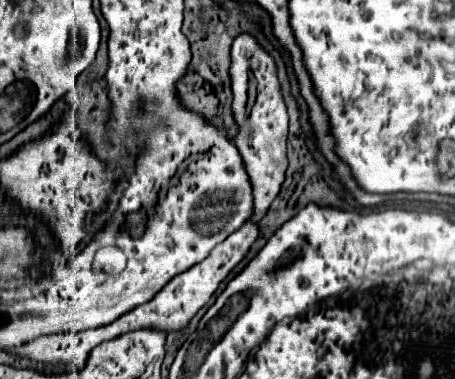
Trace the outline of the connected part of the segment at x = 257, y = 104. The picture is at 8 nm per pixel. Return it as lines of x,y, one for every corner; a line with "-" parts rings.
244,32
234,38
232,44
232,110
234,118
240,126
240,134
234,138
236,148
240,150
246,172
250,176
254,188
254,214
252,220
258,222
274,196
280,192
280,184
284,180
284,170
288,166
286,160
286,136
288,136
288,114
282,98
282,86
278,80
278,70
274,58
260,46
260,42

